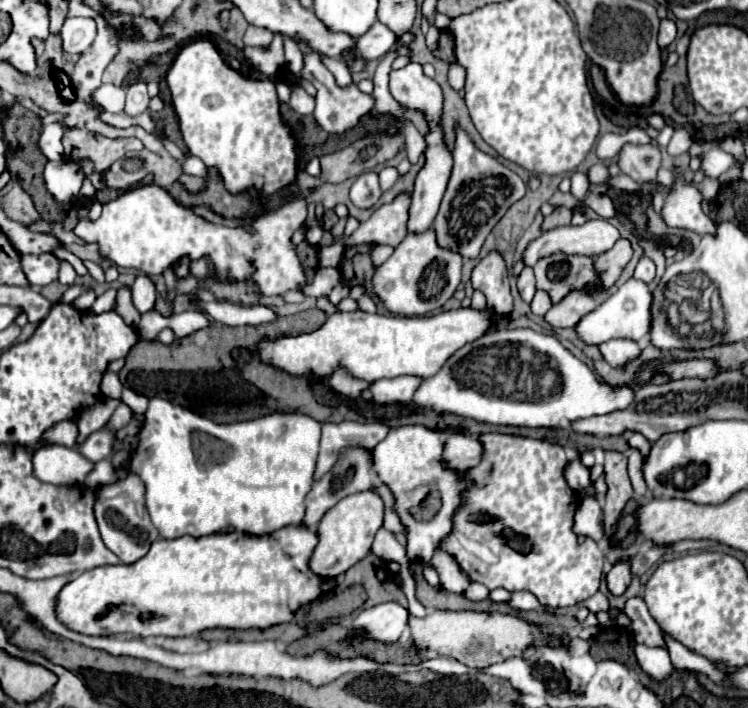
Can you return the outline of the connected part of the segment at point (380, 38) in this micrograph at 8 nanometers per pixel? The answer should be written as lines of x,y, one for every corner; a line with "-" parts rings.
374,22
370,26
370,30
366,34
358,36
354,40
354,46
348,52
344,52
340,58
346,64
350,64
356,58
360,58
364,62
378,60
392,48
394,42
396,42
396,36
392,36
392,32
388,32
388,28
384,28
384,24

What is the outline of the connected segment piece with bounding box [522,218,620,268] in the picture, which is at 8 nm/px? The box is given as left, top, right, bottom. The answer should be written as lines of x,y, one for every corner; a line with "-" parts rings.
602,218
588,220
582,226
554,228
554,230
542,232
536,240
532,240
526,246
522,254
524,266
532,268
540,258
546,258
558,252
598,256
610,250
618,238
620,238
618,228

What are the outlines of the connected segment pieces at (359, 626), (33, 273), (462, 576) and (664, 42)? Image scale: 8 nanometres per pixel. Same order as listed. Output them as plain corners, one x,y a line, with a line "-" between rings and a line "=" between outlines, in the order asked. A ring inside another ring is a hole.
378,604
362,610
352,622
350,628
358,634
364,634
370,640
392,644
408,626
408,610
400,604
=
24,254
20,256
20,262
22,272
26,274
30,286
46,286
58,278
60,262
52,254
40,254
40,256
=
442,550
434,552
434,564
432,564
440,576
440,584
448,592
464,592
470,584
466,572
458,566
454,558
444,554
=
662,20
660,22
660,32
658,32
658,46
666,48
670,42
674,42
676,38
676,24
672,20

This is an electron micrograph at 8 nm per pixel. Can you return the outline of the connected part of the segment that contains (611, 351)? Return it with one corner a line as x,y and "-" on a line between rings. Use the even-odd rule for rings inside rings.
608,340
600,344
600,352
604,360
614,368
622,368
632,360
636,360
642,354
642,348
644,342
636,342
636,340

